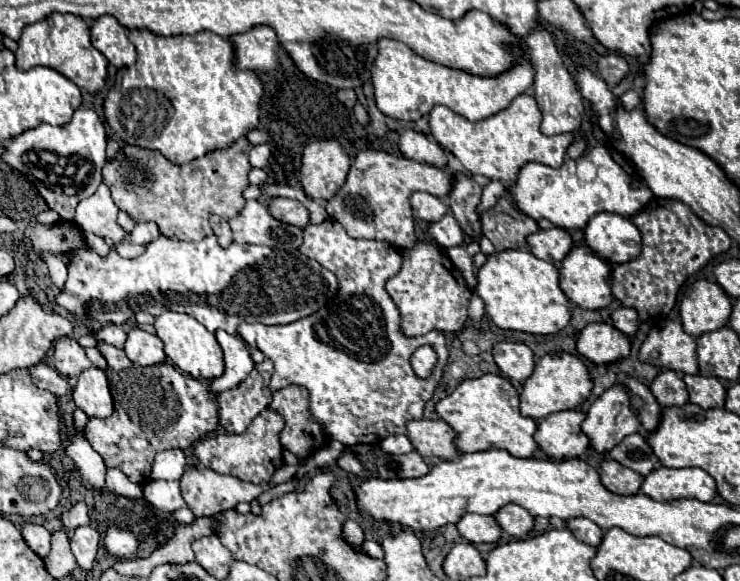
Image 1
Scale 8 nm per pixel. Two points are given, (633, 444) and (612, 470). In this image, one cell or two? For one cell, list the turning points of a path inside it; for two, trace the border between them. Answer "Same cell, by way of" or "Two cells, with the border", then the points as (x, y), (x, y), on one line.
Two cells, with the border (608, 456), (614, 461), (618, 461), (620, 465), (636, 471), (636, 473), (639, 473), (644, 478)

